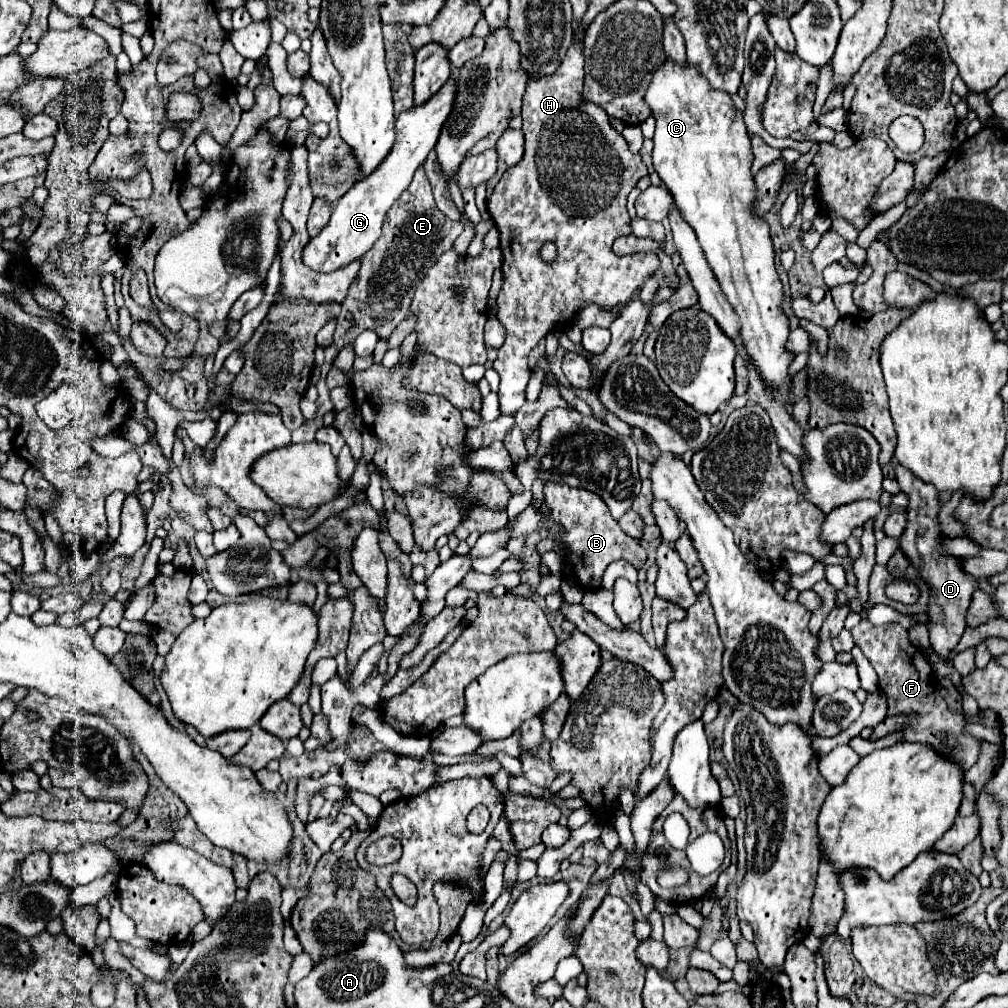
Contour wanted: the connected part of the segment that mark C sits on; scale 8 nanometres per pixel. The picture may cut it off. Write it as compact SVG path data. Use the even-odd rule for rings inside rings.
M666 59L666 63L654 73L654 79L646 91L646 103L650 105L656 117L656 133L654 133L654 153L652 163L662 183L674 197L674 203L682 215L682 219L694 229L698 241L702 243L706 261L710 263L718 283L732 305L734 313L740 319L740 339L746 347L750 365L758 371L760 379L766 387L776 393L786 407L794 407L794 391L790 375L790 363L794 361L794 353L786 349L786 339L790 335L790 319L782 311L782 281L774 263L774 249L770 239L770 227L764 217L756 215L756 195L758 187L754 175L750 171L752 165L752 149L750 135L746 133L746 125L742 113L734 107L732 99L724 91L716 91L694 71L694 67L678 67L674 61Z

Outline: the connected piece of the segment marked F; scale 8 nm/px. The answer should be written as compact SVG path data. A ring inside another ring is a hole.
M860 619L860 623L852 629L852 637L854 643L862 649L862 653L872 663L874 671L878 673L880 691L888 699L888 715L910 713L910 711L920 713L920 717L908 727L908 731L904 729L904 741L920 741L920 743L934 745L942 755L950 755L950 759L958 759L964 771L970 769L976 763L980 741L962 733L964 717L952 713L946 701L936 693L936 679L932 675L932 669L926 663L924 655L918 653L916 647L910 643L906 629L898 623L876 627L868 619Z

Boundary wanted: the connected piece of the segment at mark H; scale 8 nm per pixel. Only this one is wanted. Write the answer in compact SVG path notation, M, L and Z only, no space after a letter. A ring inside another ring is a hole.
M572 39L572 45L554 75L532 77L526 85L522 119L524 119L524 157L518 165L510 167L498 181L492 197L488 199L488 213L492 203L492 219L500 231L500 249L504 255L502 273L504 283L498 295L498 321L506 329L506 339L498 349L494 369L500 373L500 409L502 415L514 415L526 401L526 385L530 379L528 353L552 329L568 327L574 313L586 303L598 303L602 309L624 305L660 269L656 253L638 253L618 257L612 251L614 239L630 235L631 218L626 211L626 197L636 187L638 179L648 175L640 153L630 153L622 133L610 125L610 117L600 105L582 99L584 89L584 41ZM544 243L556 243L556 259L544 261L540 249Z

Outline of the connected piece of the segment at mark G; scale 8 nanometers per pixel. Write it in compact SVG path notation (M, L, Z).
M454 75L430 101L426 101L420 107L416 105L398 115L394 123L394 131L396 131L394 147L390 149L386 159L368 177L362 177L334 205L330 223L316 237L312 237L302 251L302 261L306 267L318 273L332 273L348 265L350 261L360 259L378 241L386 211L404 193L404 189L410 185L414 177L414 171L426 161L428 153L434 149L440 129L450 115L452 101L454 101Z

